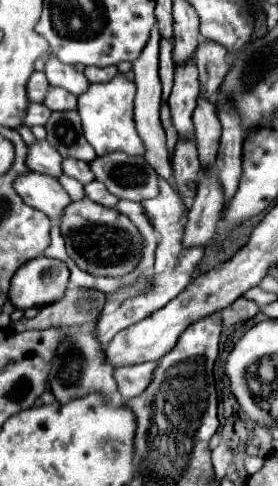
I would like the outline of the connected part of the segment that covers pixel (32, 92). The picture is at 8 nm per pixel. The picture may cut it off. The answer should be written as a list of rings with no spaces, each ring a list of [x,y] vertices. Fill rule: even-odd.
[[[32,72],[32,76],[26,82],[26,94],[30,102],[42,102],[44,100],[44,92],[48,90],[48,80],[44,76],[44,72]]]

